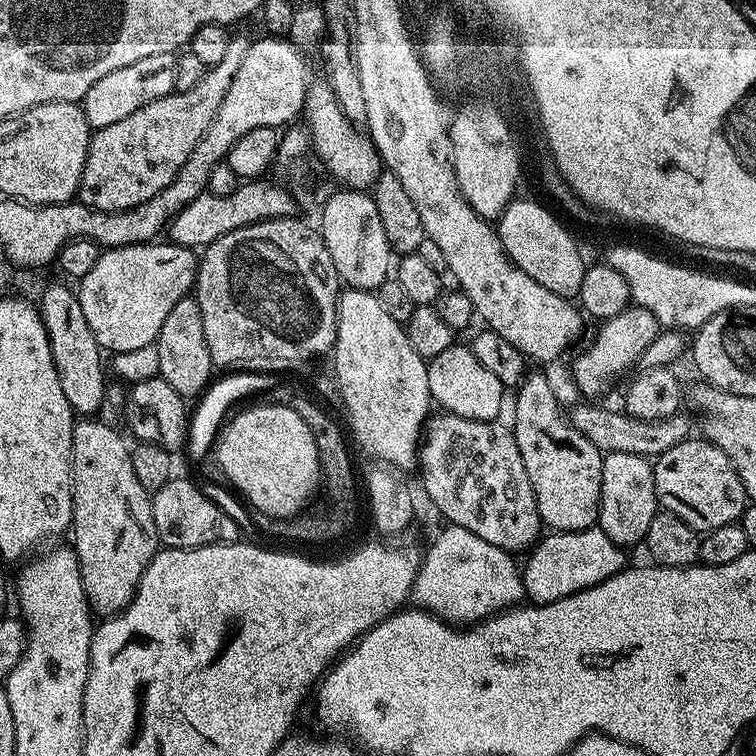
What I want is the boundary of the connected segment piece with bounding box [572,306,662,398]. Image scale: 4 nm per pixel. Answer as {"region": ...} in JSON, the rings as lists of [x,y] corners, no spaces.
{"region":[[[630,306],[622,310],[622,314],[614,314],[614,318],[603,321],[600,328],[592,336],[592,341],[581,350],[572,364],[572,376],[576,379],[576,388],[584,398],[600,398],[603,392],[612,388],[612,383],[627,370],[633,363],[639,361],[640,356],[654,342],[654,338],[660,335],[662,329],[658,318],[650,314],[650,310]]]}

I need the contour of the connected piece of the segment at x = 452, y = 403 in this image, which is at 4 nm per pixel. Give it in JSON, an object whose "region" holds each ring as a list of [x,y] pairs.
{"region":[[[453,344],[430,360],[427,368],[427,382],[433,401],[445,412],[476,421],[499,419],[506,389],[500,379],[487,370],[475,358],[471,347]]]}

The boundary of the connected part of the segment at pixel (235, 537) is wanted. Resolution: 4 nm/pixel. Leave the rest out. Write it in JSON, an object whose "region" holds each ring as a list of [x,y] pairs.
{"region":[[[173,478],[151,493],[154,526],[166,548],[201,548],[211,544],[230,544],[241,539],[236,520],[220,504],[215,504],[202,489],[188,480]]]}

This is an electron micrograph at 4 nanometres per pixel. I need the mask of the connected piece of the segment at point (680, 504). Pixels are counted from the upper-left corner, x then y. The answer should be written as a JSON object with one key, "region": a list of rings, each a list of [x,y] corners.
{"region":[[[689,438],[670,446],[654,460],[654,486],[659,507],[682,518],[697,533],[739,521],[750,501],[742,486],[742,478],[734,470],[730,458],[707,438]]]}

